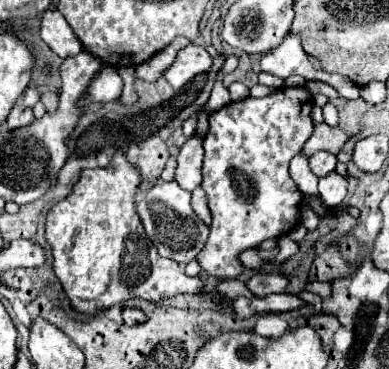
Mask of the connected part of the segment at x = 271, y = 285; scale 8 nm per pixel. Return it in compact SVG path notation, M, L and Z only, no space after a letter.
M256 274L248 282L248 288L256 296L268 296L268 294L282 292L284 286L286 286L286 278L280 278L276 274Z

